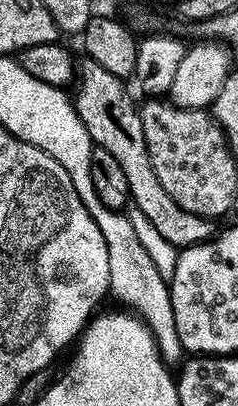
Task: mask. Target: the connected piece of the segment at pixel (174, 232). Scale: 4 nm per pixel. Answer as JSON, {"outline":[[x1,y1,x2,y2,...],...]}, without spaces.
{"outline":[[85,59,79,65,79,76,75,81,75,104,79,119,83,119,83,127,87,127,87,135,93,140,96,148,107,151,118,162,124,172,129,188,128,200,139,207,152,226,163,235,178,251,201,245,214,236,214,222,203,215,190,215,167,191,163,191,163,183,159,183,159,175,155,175,155,167,151,167,151,155,147,155,147,139,143,139,143,119,138,102,133,102,129,89,122,78,111,75,111,71,103,71,99,63]]}

